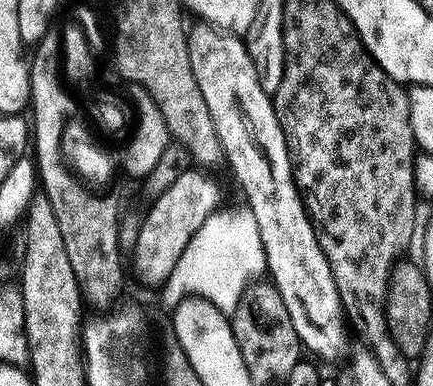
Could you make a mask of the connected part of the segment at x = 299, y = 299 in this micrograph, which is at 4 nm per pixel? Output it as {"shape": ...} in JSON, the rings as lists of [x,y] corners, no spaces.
{"shape":[[[195,24],[186,31],[189,52],[189,65],[193,68],[193,77],[197,79],[197,88],[201,88],[201,96],[205,96],[205,105],[209,107],[209,116],[213,116],[213,128],[217,128],[217,140],[223,149],[225,162],[231,165],[235,173],[235,182],[243,189],[242,201],[251,209],[257,220],[257,232],[261,232],[261,244],[265,248],[267,274],[277,288],[281,300],[285,300],[285,309],[289,311],[289,320],[293,320],[293,328],[297,332],[302,349],[307,350],[316,359],[324,358],[327,362],[335,362],[347,354],[347,334],[349,323],[343,313],[341,296],[337,284],[333,280],[333,272],[329,268],[329,260],[325,252],[321,252],[319,238],[315,235],[315,223],[303,204],[303,195],[295,182],[293,159],[287,148],[281,124],[277,120],[277,112],[272,95],[261,88],[261,80],[257,80],[257,68],[253,68],[253,60],[249,60],[246,41],[238,34],[229,34],[218,30],[215,26]]]}

